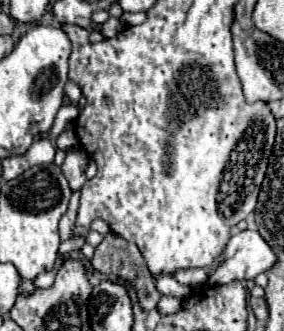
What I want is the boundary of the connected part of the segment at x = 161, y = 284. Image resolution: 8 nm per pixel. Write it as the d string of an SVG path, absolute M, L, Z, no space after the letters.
M162 274L162 276L156 278L156 288L158 288L160 294L164 294L164 296L174 296L174 298L178 298L178 300L188 298L188 294L192 292L190 286L184 286L184 284L180 284L176 278L166 276L166 274Z

